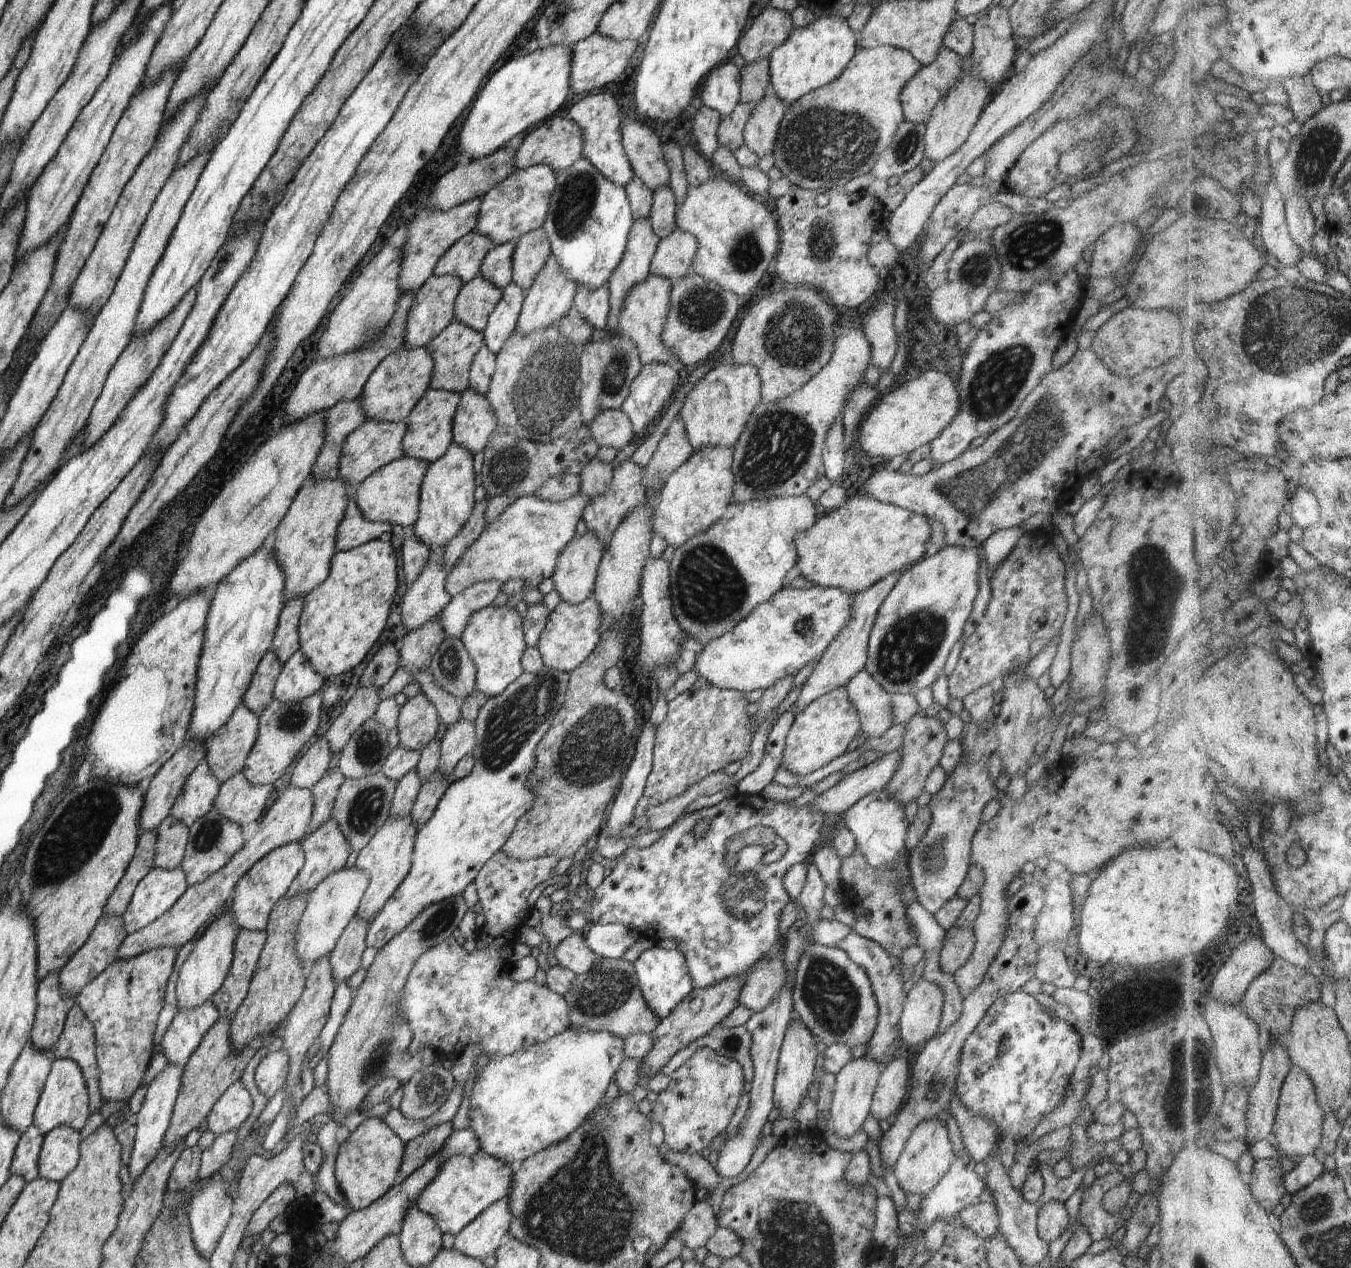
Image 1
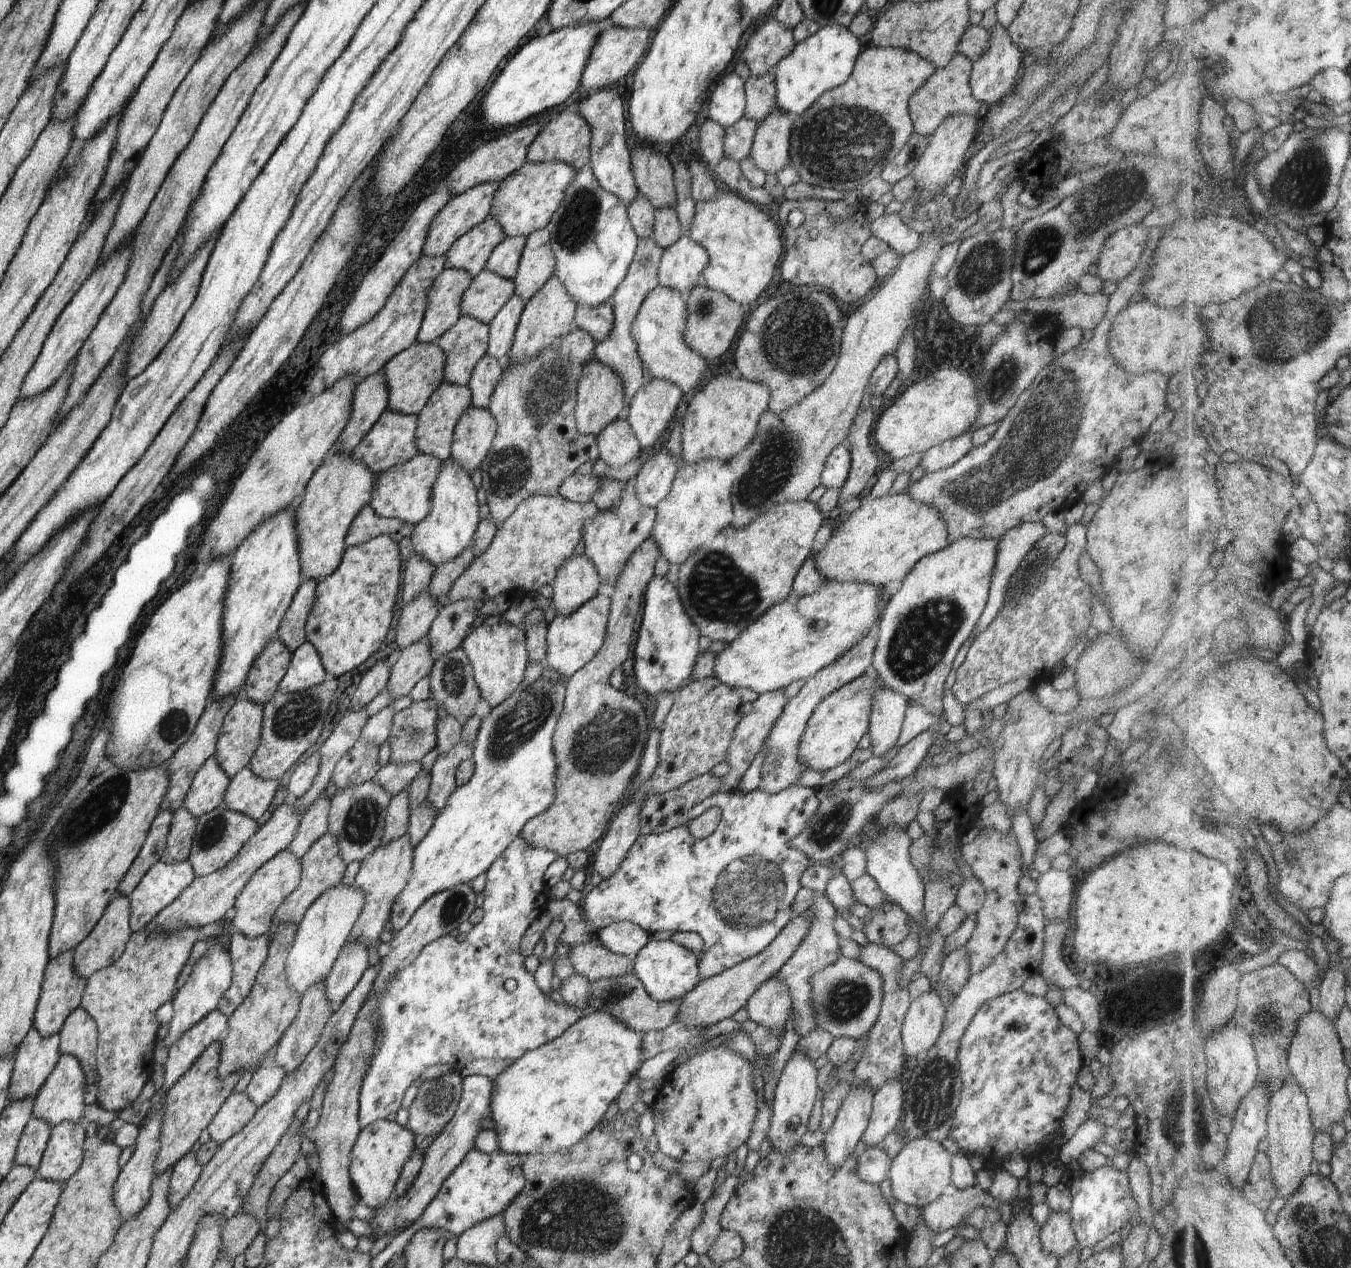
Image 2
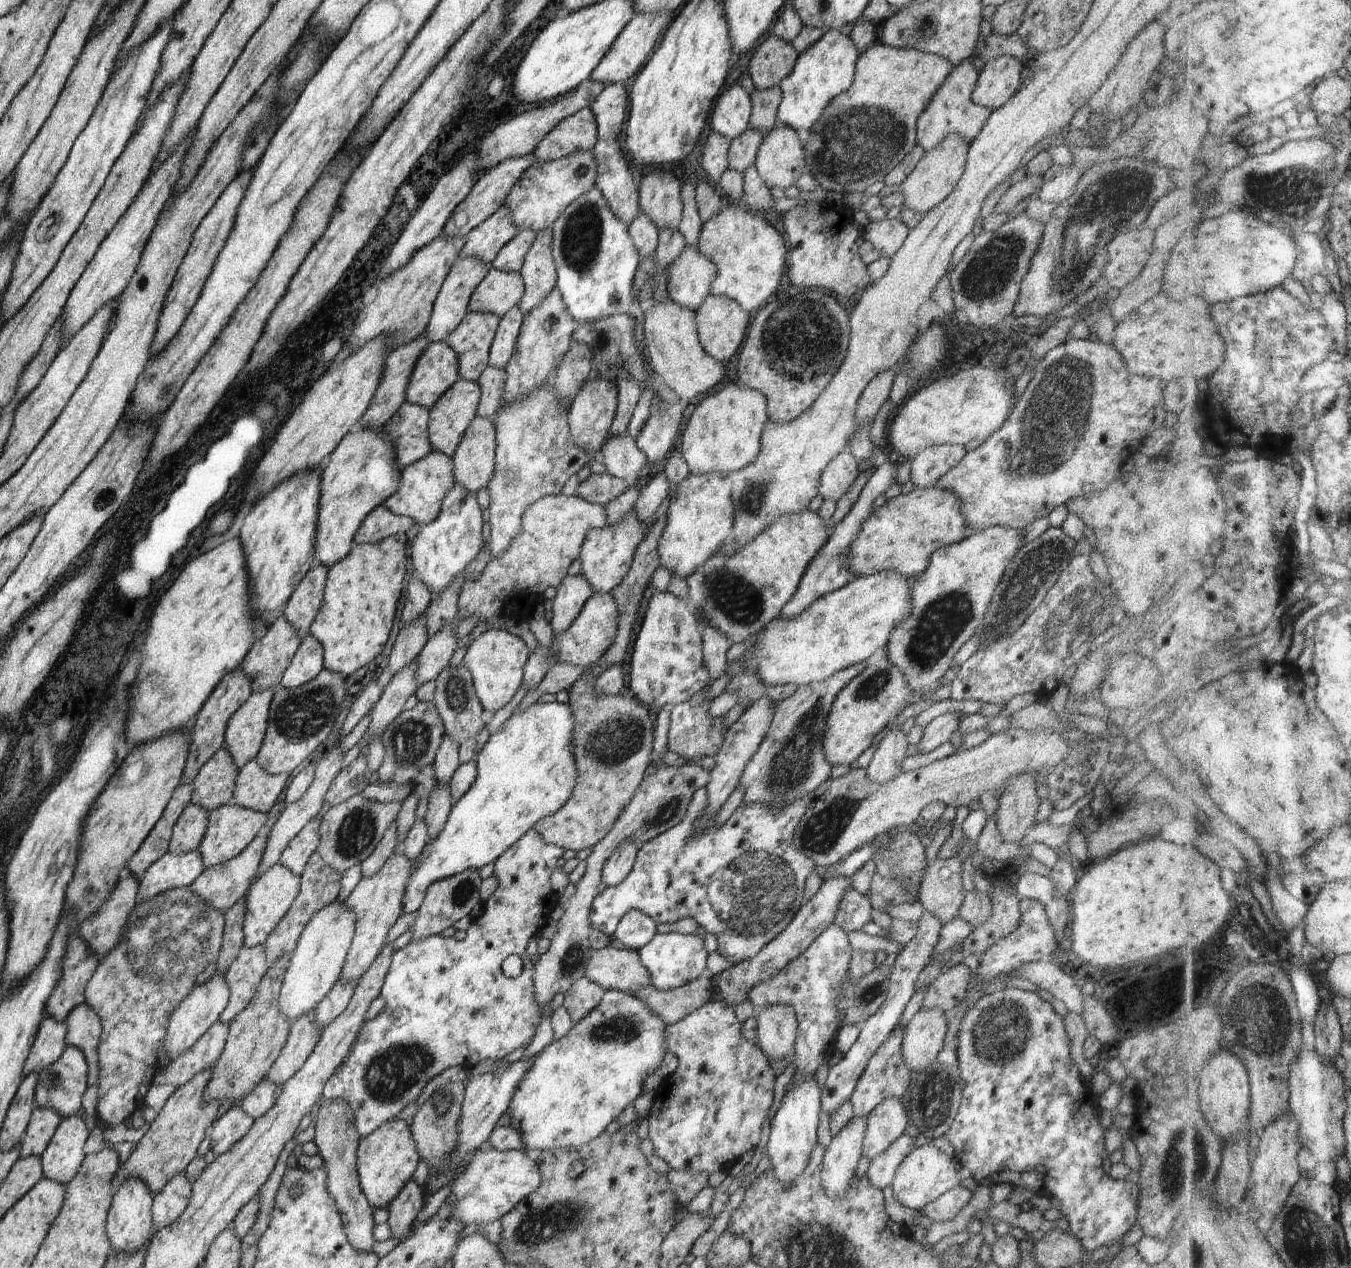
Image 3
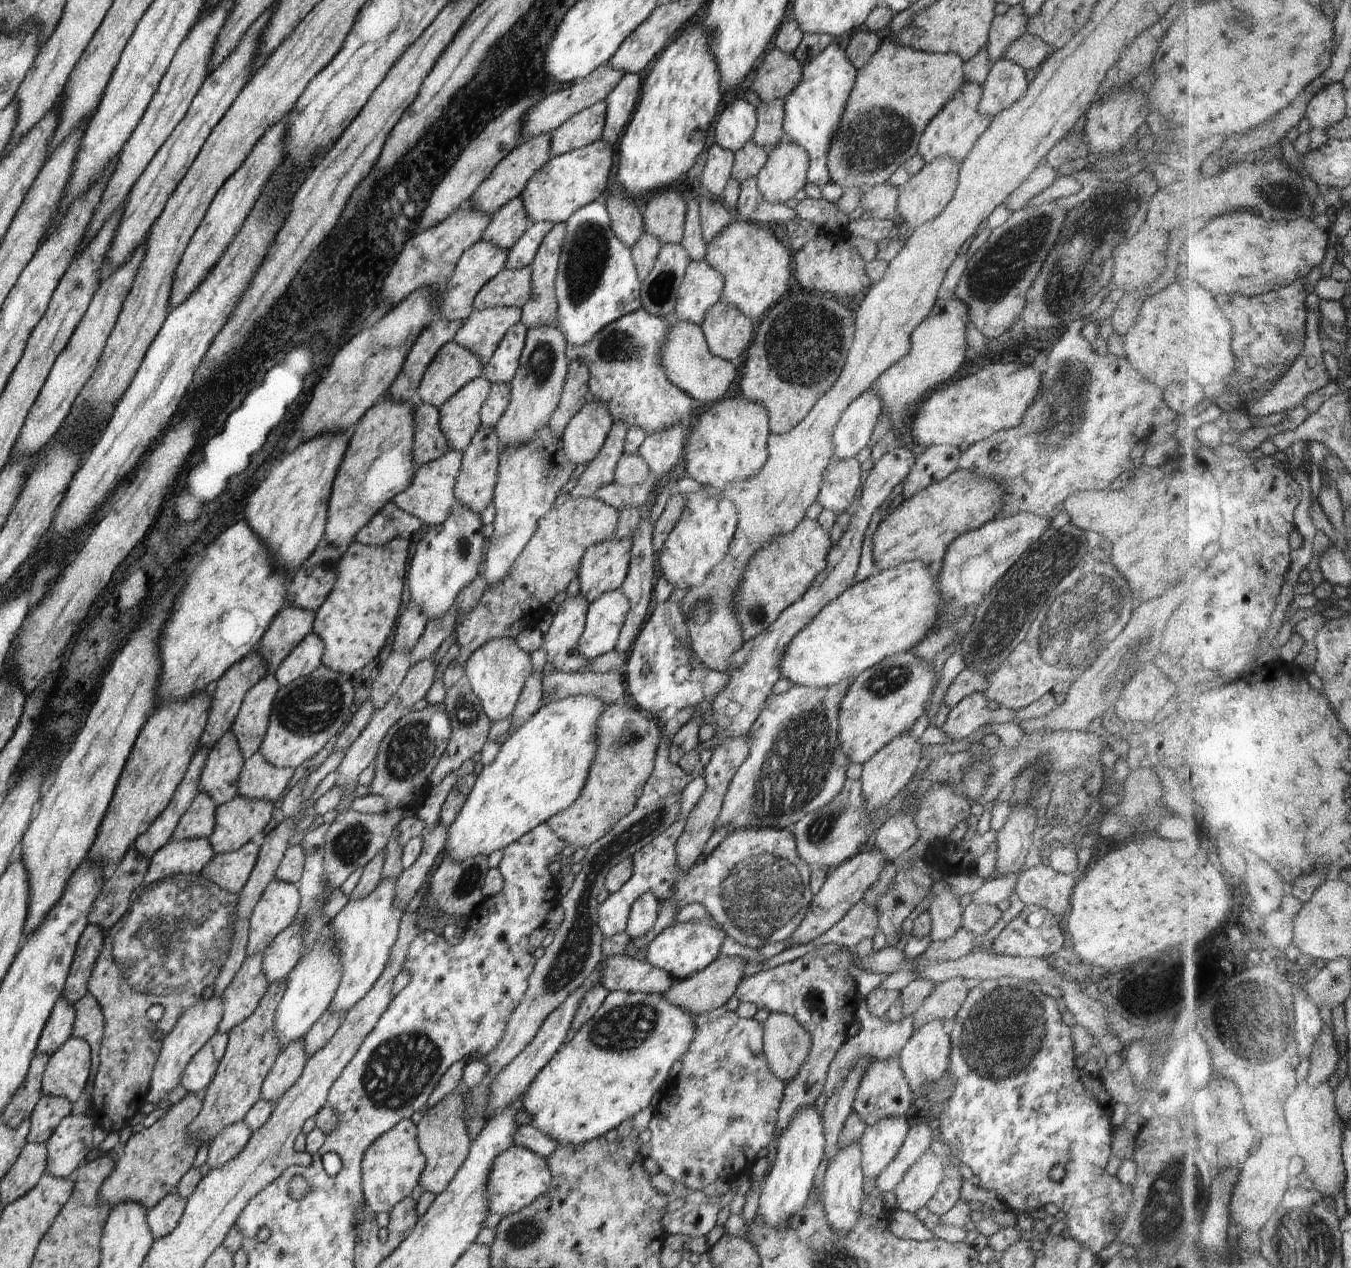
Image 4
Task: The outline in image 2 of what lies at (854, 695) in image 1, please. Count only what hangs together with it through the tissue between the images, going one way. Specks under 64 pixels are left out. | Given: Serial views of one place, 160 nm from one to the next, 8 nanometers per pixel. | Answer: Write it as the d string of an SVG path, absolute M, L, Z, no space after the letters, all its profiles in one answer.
M885 687L874 694L868 730L873 756L882 758L888 750L896 746L909 702L902 694Z

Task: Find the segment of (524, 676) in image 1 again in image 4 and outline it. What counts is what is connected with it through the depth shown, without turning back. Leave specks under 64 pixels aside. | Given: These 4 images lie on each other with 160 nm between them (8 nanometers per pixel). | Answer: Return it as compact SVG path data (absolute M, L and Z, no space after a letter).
M590 694L567 697L542 705L534 717L511 734L510 738L500 740L500 752L496 754L494 762L490 766L479 767L477 780L466 803L447 830L446 846L438 856L436 865L446 856L454 860L478 854L488 857L496 850L506 849L536 826L547 823L552 816L572 806L580 797L594 762L598 750L598 718L606 707L600 698Z

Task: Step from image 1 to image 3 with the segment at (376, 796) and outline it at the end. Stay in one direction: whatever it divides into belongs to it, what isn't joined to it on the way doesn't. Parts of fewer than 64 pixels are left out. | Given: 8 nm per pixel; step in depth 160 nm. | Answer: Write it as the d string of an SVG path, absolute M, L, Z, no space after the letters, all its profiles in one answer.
M355 794L348 800L331 806L319 826L320 842L317 853L329 867L340 874L354 864L362 864L372 854L401 809L401 802L379 803L366 800L361 794Z

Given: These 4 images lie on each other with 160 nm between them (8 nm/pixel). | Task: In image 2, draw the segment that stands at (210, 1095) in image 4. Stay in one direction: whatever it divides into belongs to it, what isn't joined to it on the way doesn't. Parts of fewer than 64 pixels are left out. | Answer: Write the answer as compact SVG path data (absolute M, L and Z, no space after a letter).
M278 924L274 938L270 939L268 958L256 976L248 997L228 1017L228 1035L221 1042L218 1078L228 1078L234 1072L253 1071L268 1063L268 1052L278 1046L288 1026L296 1019L301 996L294 994L286 982L286 960L294 945L297 928L294 924Z

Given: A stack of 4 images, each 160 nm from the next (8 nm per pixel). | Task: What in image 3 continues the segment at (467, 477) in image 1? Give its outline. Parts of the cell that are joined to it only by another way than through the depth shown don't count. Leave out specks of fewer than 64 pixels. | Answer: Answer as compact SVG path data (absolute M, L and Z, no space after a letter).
M457 483L454 484L454 488L442 501L438 516L432 522L421 525L420 531L412 541L414 572L422 582L425 582L432 596L434 593L441 593L458 574L464 572L466 566L477 557L486 543L482 537L484 518L476 500L475 494L470 494Z

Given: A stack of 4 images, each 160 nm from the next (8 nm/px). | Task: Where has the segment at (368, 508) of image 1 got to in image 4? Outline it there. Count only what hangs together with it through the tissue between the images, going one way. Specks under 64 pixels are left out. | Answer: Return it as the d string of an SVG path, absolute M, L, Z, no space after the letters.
M452 449L438 460L422 464L420 467L416 466L410 488L394 496L391 502L394 502L395 506L400 506L407 514L418 518L424 525L431 528L439 526L449 518L450 508L458 502L454 496L454 486L461 472L462 456L463 452Z

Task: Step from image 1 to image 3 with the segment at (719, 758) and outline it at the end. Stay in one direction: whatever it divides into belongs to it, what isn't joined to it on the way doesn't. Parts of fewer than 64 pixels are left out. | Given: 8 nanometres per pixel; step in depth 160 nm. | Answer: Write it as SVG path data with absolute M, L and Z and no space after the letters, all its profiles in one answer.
M709 683L694 698L686 700L686 702L674 705L670 711L670 728L668 731L668 748L674 754L683 756L688 760L688 764L699 764L702 758L706 756L715 756L720 750L721 744L725 738L724 730L726 730L726 722L724 717L712 718L708 714L710 703L706 700L708 694Z

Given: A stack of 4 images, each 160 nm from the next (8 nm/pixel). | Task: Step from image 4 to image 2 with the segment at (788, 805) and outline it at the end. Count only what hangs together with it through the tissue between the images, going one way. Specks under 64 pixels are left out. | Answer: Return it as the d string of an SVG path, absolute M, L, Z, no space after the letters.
M878 625L870 630L870 634L866 634L858 644L854 644L850 650L846 650L846 654L840 655L836 658L836 662L832 662L826 668L822 668L814 677L806 679L806 684L802 686L798 695L794 698L788 699L786 707L783 709L782 714L776 720L774 727L771 729L767 740L764 744L765 757L764 764L762 764L761 783L759 790L774 796L790 786L798 785L800 774L806 772L807 767L800 762L798 758L798 748L803 741L804 730L808 726L810 716L814 714L814 710L818 708L820 702L824 702L830 694L839 690L842 686L853 682L856 678L860 678L865 673L872 670L874 648L879 639Z

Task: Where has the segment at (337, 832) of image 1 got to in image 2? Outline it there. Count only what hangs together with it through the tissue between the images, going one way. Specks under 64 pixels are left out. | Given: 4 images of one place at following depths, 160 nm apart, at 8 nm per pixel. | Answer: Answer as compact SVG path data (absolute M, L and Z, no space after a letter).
M330 833L323 835L322 838L312 844L310 850L300 859L300 864L300 884L298 889L294 890L294 892L282 902L278 910L276 910L268 934L270 939L274 938L274 932L276 932L278 924L294 924L294 926L297 927L300 922L302 922L306 910L308 910L326 890L330 890L330 888L334 888L334 886L339 886L343 882L346 864L342 862L342 858L340 858L336 838Z

